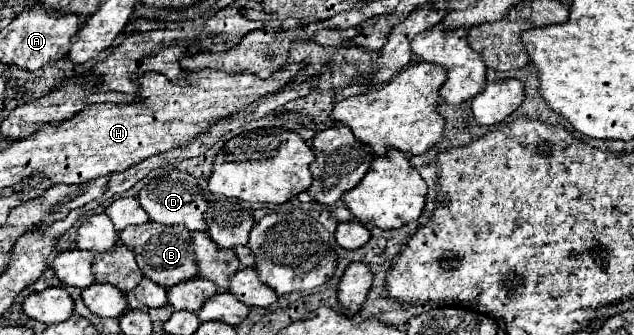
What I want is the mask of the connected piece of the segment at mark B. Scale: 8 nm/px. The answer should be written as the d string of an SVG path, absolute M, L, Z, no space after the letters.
M147 222L141 226L129 226L123 232L119 232L119 240L133 250L135 260L141 268L141 272L155 280L155 284L161 284L165 288L171 288L173 284L179 284L183 280L189 280L197 274L195 270L195 256L193 256L193 242L191 232L181 226L165 226L157 222Z

